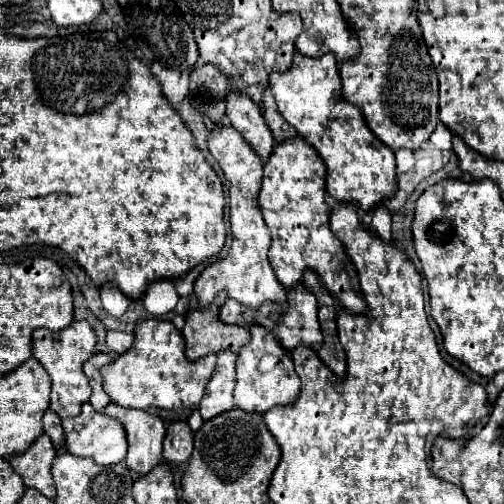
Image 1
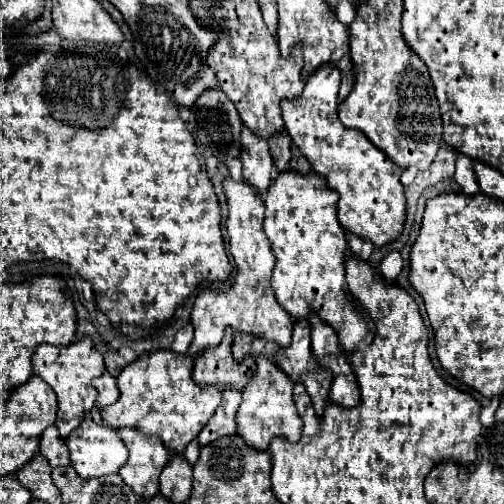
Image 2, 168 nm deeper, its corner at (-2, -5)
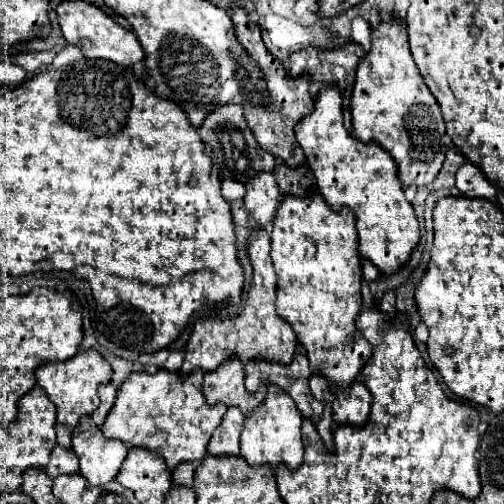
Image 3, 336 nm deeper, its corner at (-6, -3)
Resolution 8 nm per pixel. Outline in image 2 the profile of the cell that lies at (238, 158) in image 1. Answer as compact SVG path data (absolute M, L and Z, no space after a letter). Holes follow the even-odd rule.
M227 176L223 180L223 190L229 204L229 218L227 218L227 234L231 244L229 250L235 258L237 274L233 284L229 282L211 284L203 292L199 292L191 312L191 322L195 328L195 336L189 348L191 356L197 356L197 352L203 352L205 348L219 344L227 326L263 336L281 346L291 344L291 334L293 334L293 318L287 316L287 312L279 306L279 302L275 300L275 292L271 288L271 272L273 272L275 256L271 252L271 242L263 232L265 204L259 192L245 180L237 182L231 176Z

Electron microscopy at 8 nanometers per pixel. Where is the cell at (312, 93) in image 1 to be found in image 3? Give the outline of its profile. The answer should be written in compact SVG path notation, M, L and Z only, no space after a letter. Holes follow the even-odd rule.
M331 86L319 92L315 110L309 118L299 122L295 134L325 202L335 212L343 206L353 212L361 256L375 264L385 276L399 272L419 244L419 222L413 206L405 198L403 186L399 186L391 156L379 150L379 146L367 146L355 140L345 130L341 94L339 90L331 90Z

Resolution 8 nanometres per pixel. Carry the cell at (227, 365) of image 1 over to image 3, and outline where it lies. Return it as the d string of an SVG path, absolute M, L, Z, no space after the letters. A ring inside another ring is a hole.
M227 410L219 430L211 436L207 452L211 456L239 456L239 436L243 430L243 414L239 410Z

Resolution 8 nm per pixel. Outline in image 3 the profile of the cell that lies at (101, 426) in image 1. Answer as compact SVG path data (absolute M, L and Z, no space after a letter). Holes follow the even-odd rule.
M83 416L73 430L73 452L81 464L81 476L91 486L105 486L115 480L129 448L123 442L109 440L91 422L91 416Z

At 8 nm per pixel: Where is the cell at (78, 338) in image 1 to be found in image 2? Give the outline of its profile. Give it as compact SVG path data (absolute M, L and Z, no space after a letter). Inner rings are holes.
M87 336L81 338L81 340L75 340L69 346L41 344L33 352L33 372L37 376L41 376L55 390L57 400L59 400L55 426L61 432L61 436L67 438L79 426L79 422L83 420L85 412L89 412L95 406L97 392L95 392L95 386L91 384L91 380L105 372L103 356L97 352L97 348L93 346L91 338L87 338Z

